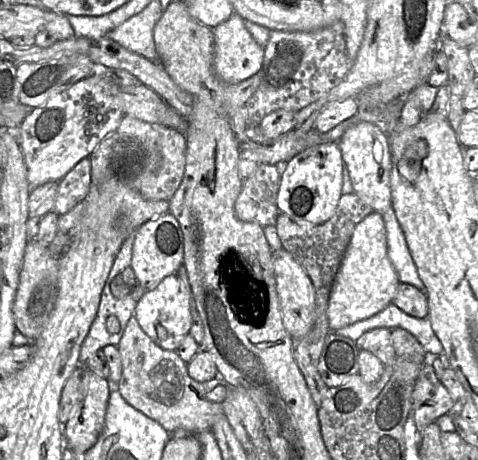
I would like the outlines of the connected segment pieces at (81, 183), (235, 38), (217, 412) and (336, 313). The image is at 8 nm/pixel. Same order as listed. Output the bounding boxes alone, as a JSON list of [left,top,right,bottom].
[[53,160,91,216],[214,13,264,83],[117,316,230,435],[327,211,400,331]]

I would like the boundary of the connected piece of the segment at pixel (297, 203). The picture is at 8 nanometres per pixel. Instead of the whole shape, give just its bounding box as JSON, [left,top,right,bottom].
[277,142,344,225]

